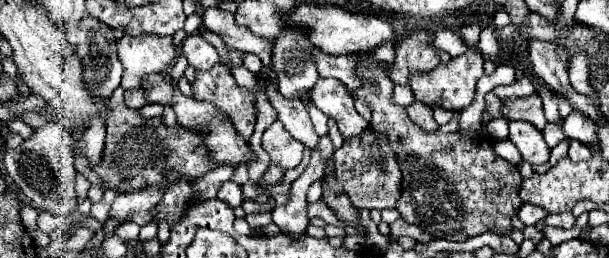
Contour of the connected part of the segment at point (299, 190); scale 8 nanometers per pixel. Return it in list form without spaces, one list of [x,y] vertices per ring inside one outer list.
[[[324,136],[320,140],[320,148],[312,152],[312,160],[306,168],[306,172],[292,182],[290,186],[290,202],[284,206],[276,206],[272,212],[272,222],[280,228],[282,234],[300,240],[302,236],[308,236],[306,226],[308,226],[308,202],[306,202],[306,192],[314,180],[320,180],[324,176],[322,162],[334,154],[332,140]]]

